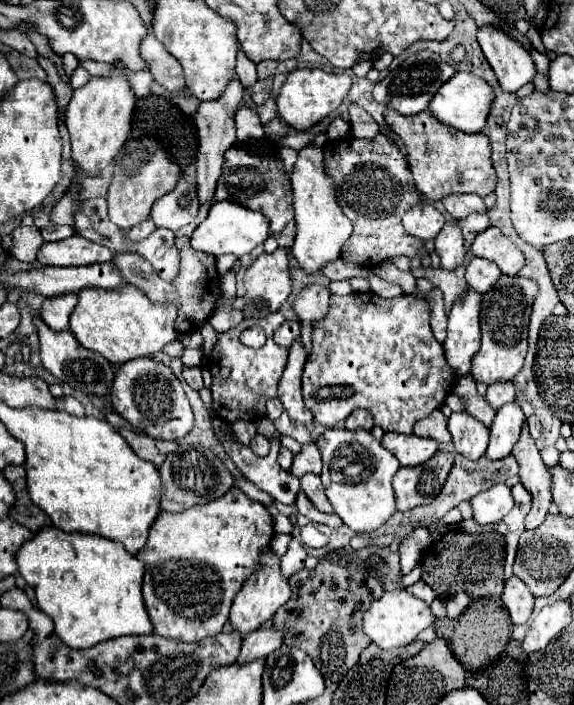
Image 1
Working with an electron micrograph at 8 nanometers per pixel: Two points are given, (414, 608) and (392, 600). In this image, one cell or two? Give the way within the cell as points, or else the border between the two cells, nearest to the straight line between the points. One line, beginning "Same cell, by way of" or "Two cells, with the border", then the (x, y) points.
Same cell, by way of (405, 611)

